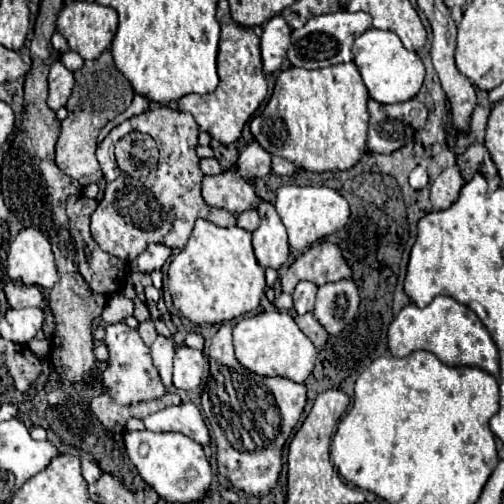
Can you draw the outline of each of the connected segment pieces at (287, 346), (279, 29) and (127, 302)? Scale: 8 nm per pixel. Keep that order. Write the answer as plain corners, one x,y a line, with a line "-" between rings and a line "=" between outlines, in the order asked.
261,312
251,318
241,318
233,326
233,346
235,358
251,372
259,376
283,376
293,382
305,382
313,372
317,360
317,348
301,332
295,320
287,312
=
275,16
267,24
263,24
261,60
263,60
265,72
275,72
281,68
289,48
289,36
291,36
291,30
281,16
=
115,296
107,300
103,310
103,320
107,324
115,324
115,322
123,322
123,318
131,314
133,314
133,300
125,296

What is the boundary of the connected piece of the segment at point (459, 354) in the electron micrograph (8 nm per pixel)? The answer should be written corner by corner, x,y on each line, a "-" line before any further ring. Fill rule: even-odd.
437,296
425,308
409,304
393,318
389,326
389,352
401,358
415,350
429,350
447,366
475,366
491,376
499,376
499,352
491,334
475,312
449,296

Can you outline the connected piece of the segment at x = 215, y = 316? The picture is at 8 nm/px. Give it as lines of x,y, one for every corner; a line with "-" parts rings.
197,220
193,234
185,248
173,258
169,266
169,292
173,298
175,308
193,324
223,324
235,318
241,318
243,314
255,310
265,296
265,268
259,266
253,246
251,246
251,232
233,226
233,228
221,228
209,220

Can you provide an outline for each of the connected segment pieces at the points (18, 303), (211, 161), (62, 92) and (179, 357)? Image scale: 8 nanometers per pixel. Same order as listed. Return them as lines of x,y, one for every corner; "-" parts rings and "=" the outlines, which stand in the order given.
7,282
5,296
11,308
27,308
43,304
43,294
37,286
19,286
15,282
=
199,158
199,170
201,170
203,174
213,174
213,176
223,172
221,164
219,164
215,158
=
55,62
49,70
49,98
47,106
51,110
59,110
65,106
67,98
71,96
73,90
73,72
67,70
61,62
=
179,346
173,358
173,386
179,390
195,390
203,378
203,354
199,350

